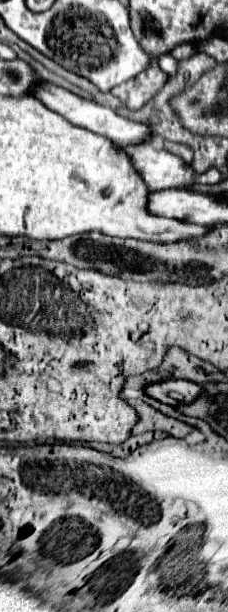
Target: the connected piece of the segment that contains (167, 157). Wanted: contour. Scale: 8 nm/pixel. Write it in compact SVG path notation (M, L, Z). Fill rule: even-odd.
M151 137L147 143L125 145L125 155L131 159L135 171L141 175L149 191L159 189L183 189L193 183L209 183L207 175L195 175L191 167L183 169L183 161L163 149L161 137Z

